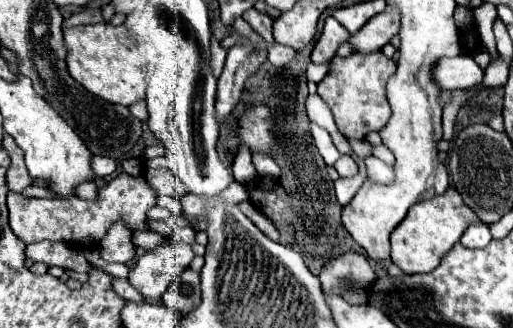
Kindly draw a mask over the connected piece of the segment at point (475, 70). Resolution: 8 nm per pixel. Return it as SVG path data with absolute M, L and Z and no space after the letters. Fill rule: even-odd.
M470 55L442 57L430 71L440 89L466 89L478 85L484 77L484 71Z

